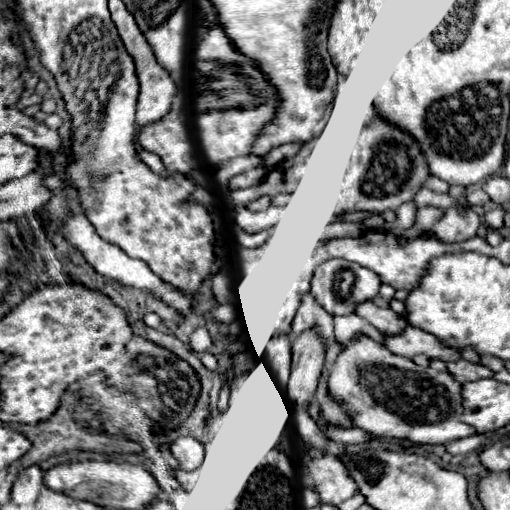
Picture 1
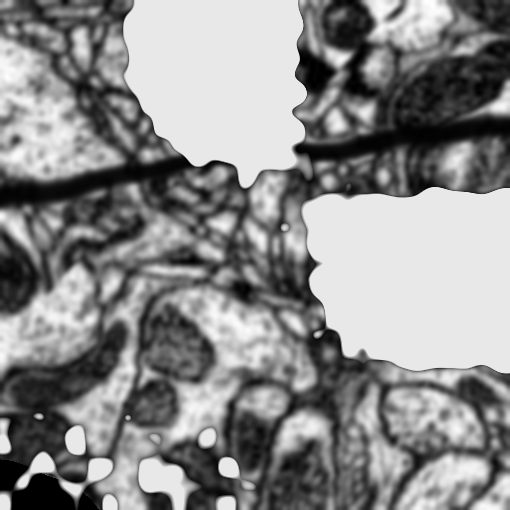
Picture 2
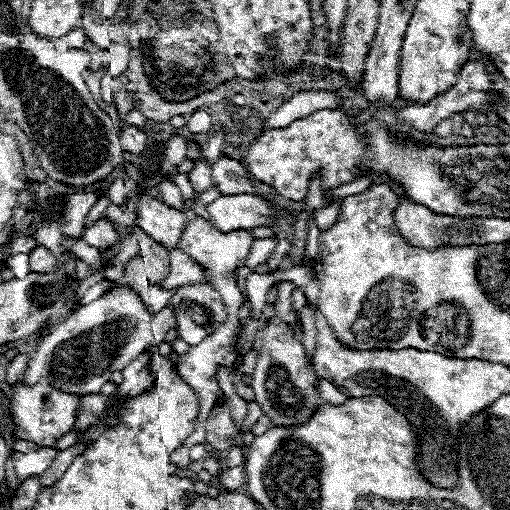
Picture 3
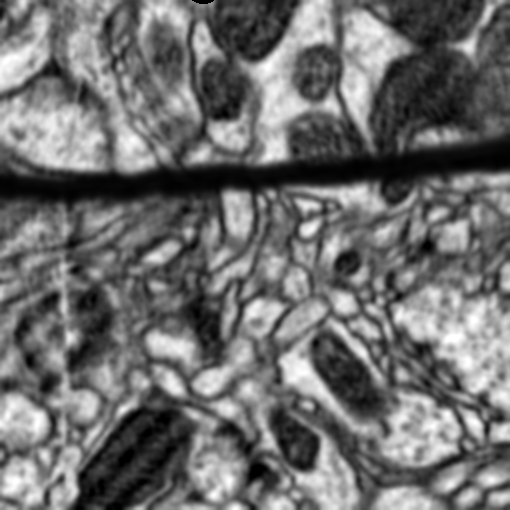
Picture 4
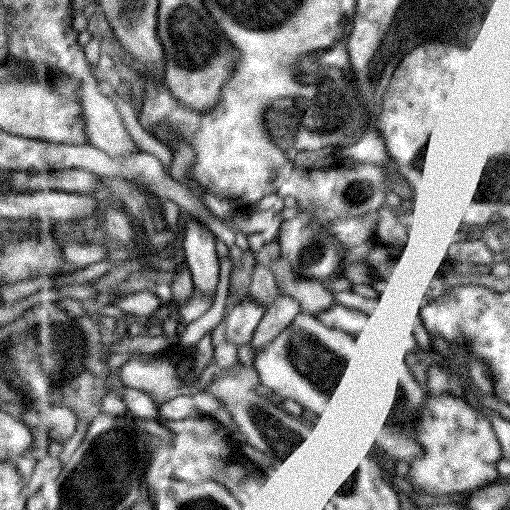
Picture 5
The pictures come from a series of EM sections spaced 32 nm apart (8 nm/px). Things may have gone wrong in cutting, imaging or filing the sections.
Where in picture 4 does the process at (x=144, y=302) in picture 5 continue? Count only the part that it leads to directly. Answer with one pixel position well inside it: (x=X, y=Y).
(x=163, y=254)

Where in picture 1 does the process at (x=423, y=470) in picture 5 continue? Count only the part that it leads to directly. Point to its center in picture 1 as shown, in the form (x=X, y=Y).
(x=492, y=404)

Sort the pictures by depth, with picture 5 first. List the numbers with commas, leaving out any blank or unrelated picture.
5, 4, 2, 3, 1

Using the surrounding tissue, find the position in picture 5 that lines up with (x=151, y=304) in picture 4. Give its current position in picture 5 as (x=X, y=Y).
(x=132, y=343)

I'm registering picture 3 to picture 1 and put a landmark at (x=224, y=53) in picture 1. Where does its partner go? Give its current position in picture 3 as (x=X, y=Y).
(x=406, y=338)

